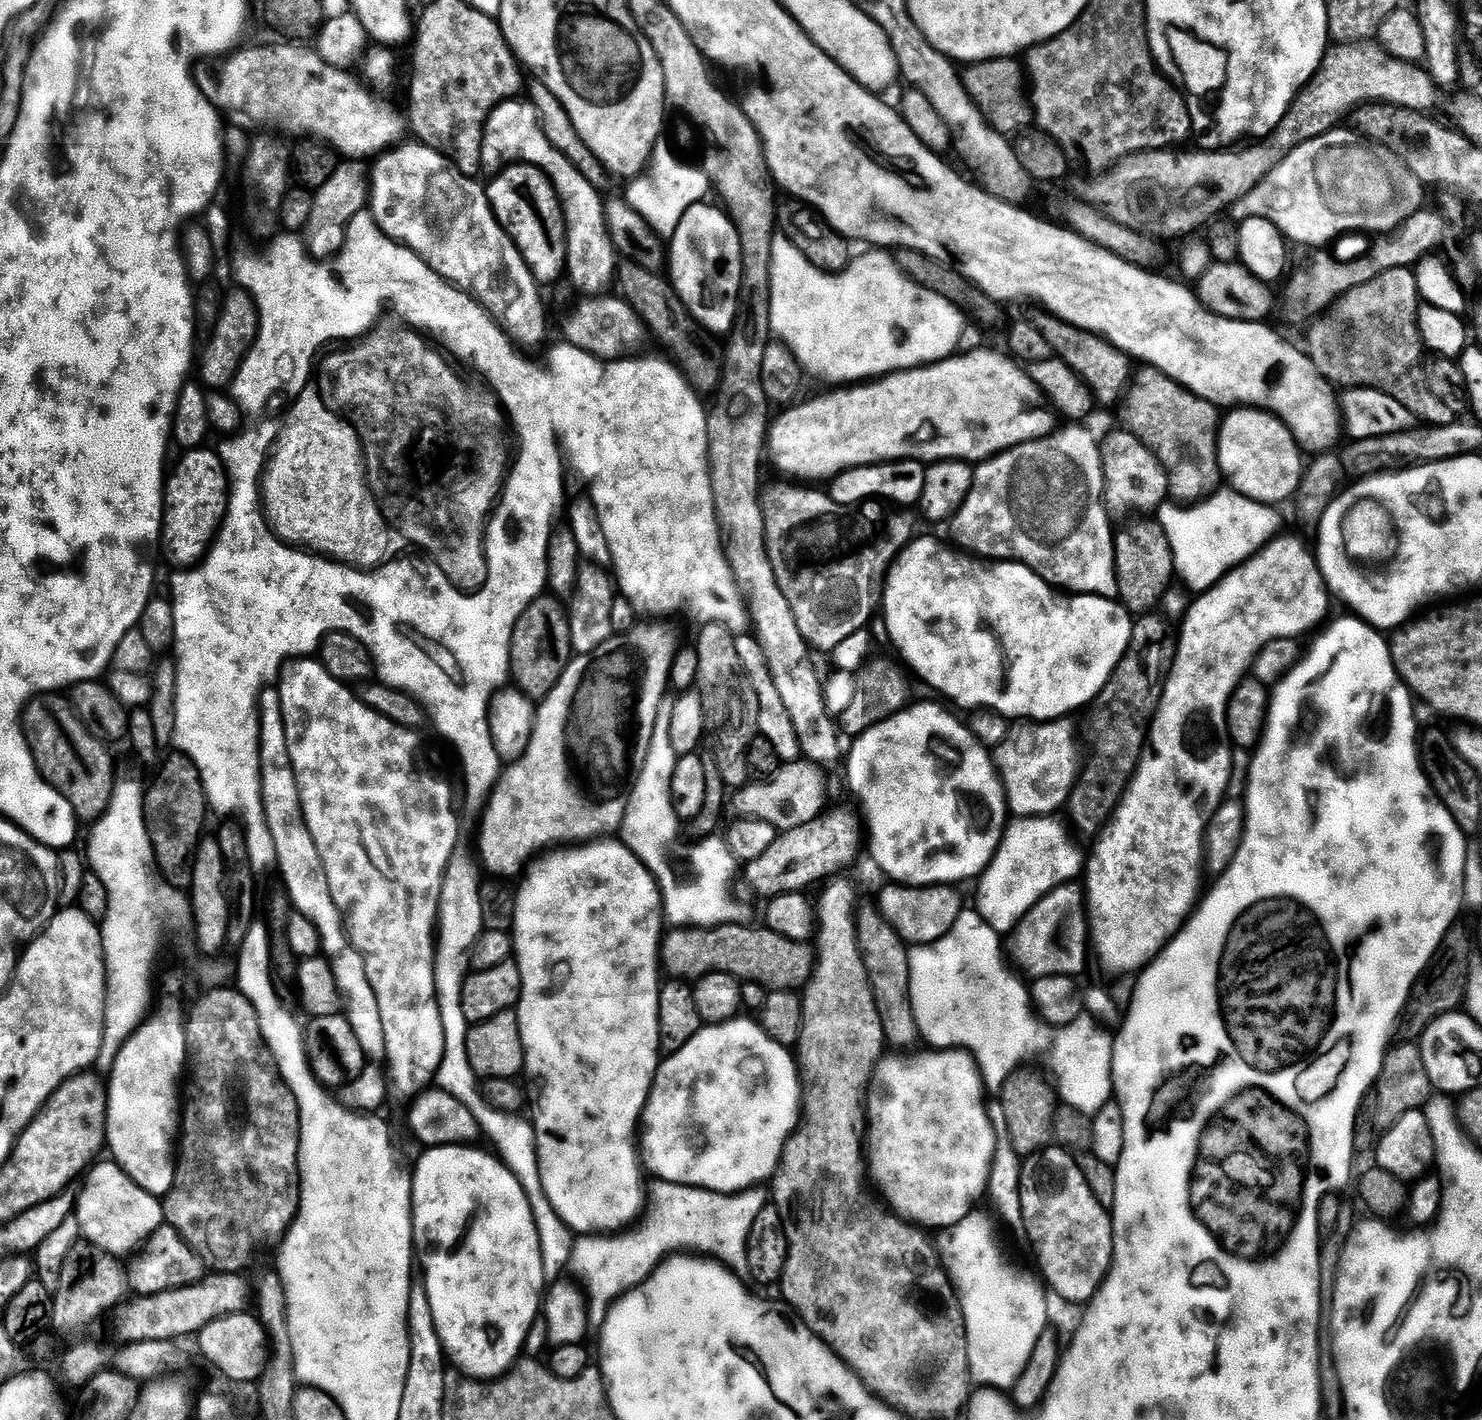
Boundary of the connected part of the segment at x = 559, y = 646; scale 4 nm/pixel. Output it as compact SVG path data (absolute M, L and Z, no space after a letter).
M551 595L540 596L531 604L520 617L512 631L512 645L510 646L510 680L521 695L528 697L533 702L539 702L547 698L550 690L562 678L568 663L574 659L572 651L572 635L568 625L568 615L565 607Z

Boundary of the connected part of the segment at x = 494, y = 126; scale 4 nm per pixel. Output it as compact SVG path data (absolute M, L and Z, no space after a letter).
M524 98L503 100L490 114L484 124L484 137L482 138L482 165L490 173L496 174L508 165L529 164L540 168L545 173L551 173L559 164L567 160L562 154L550 146L546 134L540 125L540 119L534 105Z

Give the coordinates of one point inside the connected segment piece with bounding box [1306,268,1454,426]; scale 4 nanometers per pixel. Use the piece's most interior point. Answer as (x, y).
(1370, 338)

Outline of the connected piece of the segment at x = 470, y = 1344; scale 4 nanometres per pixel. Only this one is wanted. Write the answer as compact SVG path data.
M443 1144L441 1148L428 1148L420 1156L416 1168L412 1172L412 1239L418 1264L424 1267L422 1277L429 1295L430 1308L433 1310L433 1322L437 1328L438 1338L444 1347L447 1359L461 1368L468 1378L489 1381L503 1376L517 1360L521 1359L528 1331L532 1323L542 1312L542 1301L545 1299L546 1281L543 1274L542 1246L539 1245L538 1226L534 1222L534 1214L530 1210L530 1202L526 1198L526 1190L514 1178L511 1170L503 1164L499 1156L491 1151L483 1152L480 1146L465 1144Z

